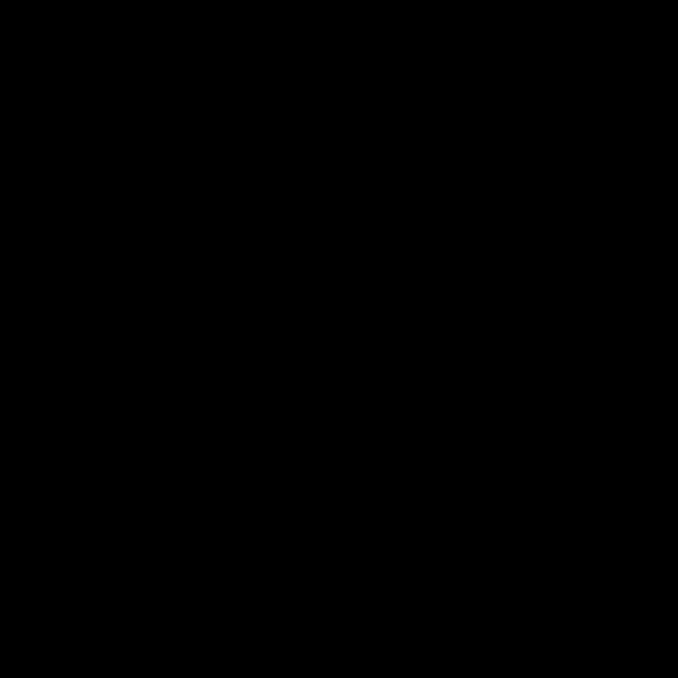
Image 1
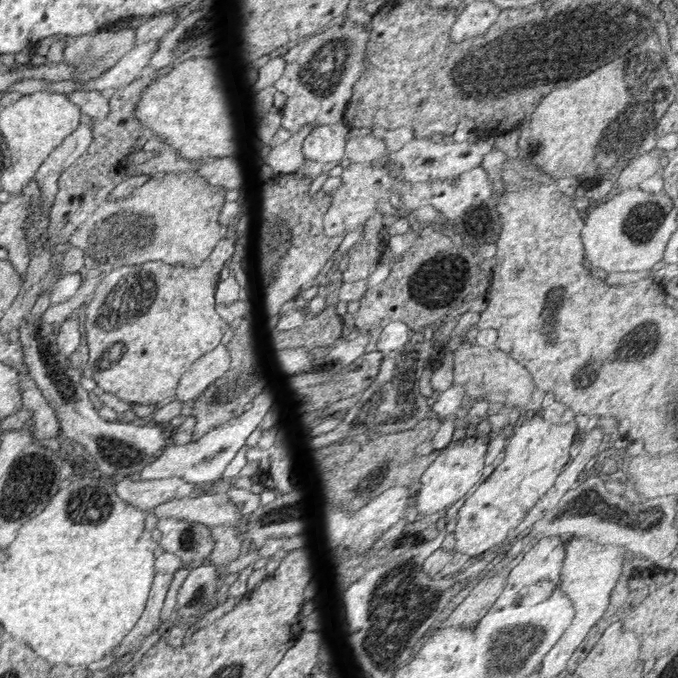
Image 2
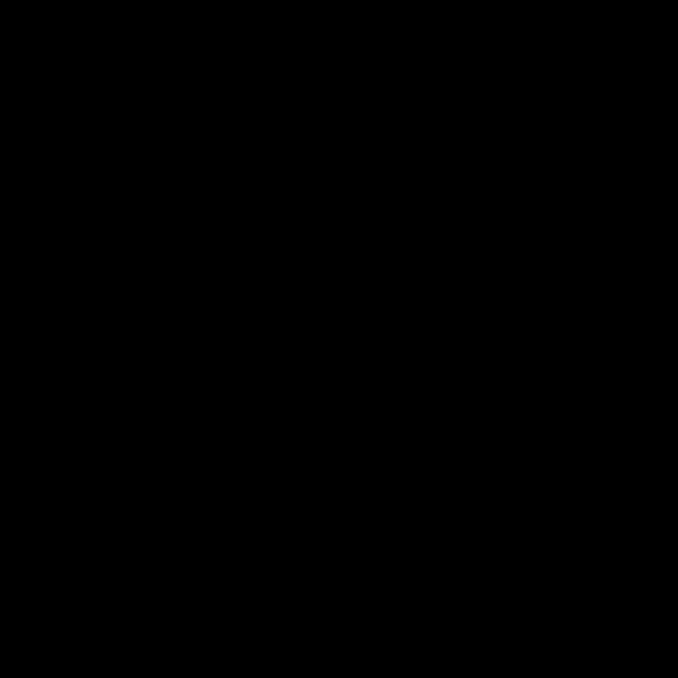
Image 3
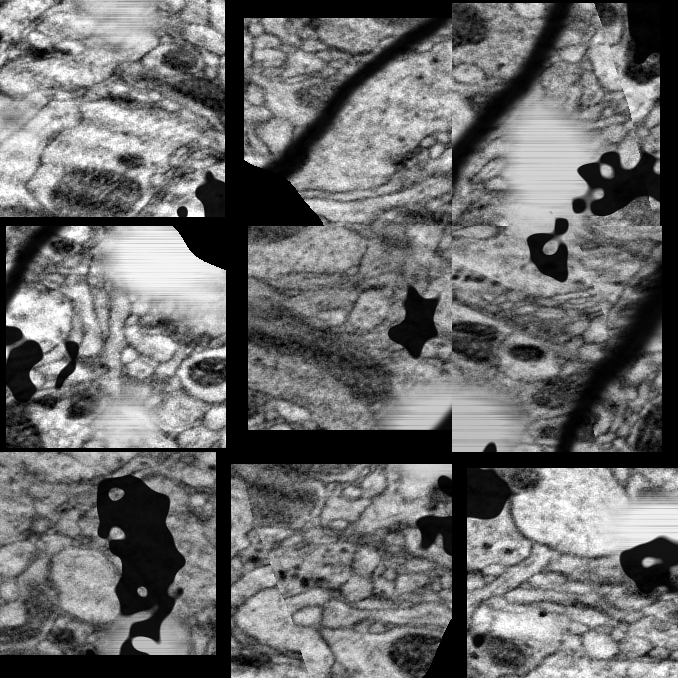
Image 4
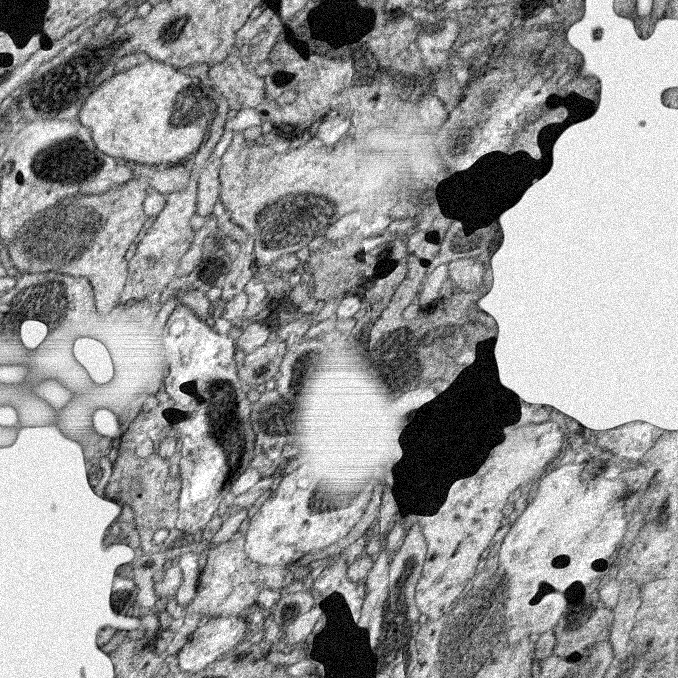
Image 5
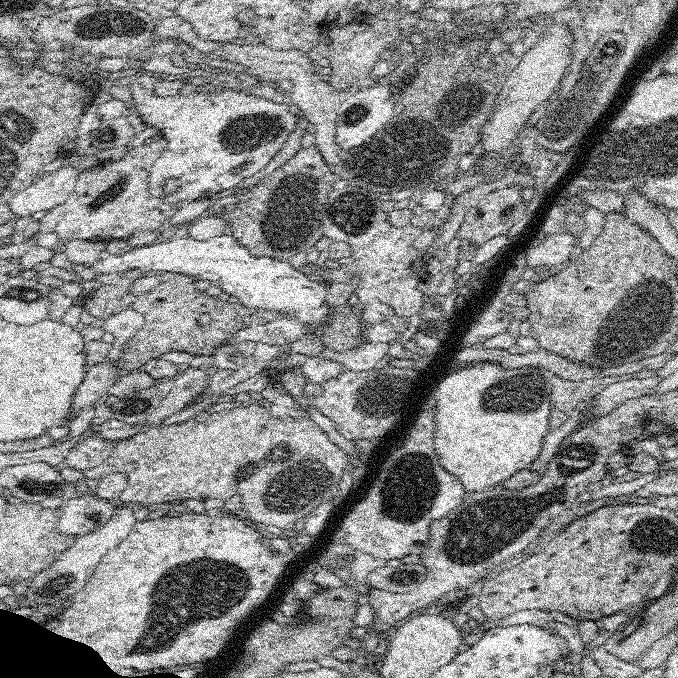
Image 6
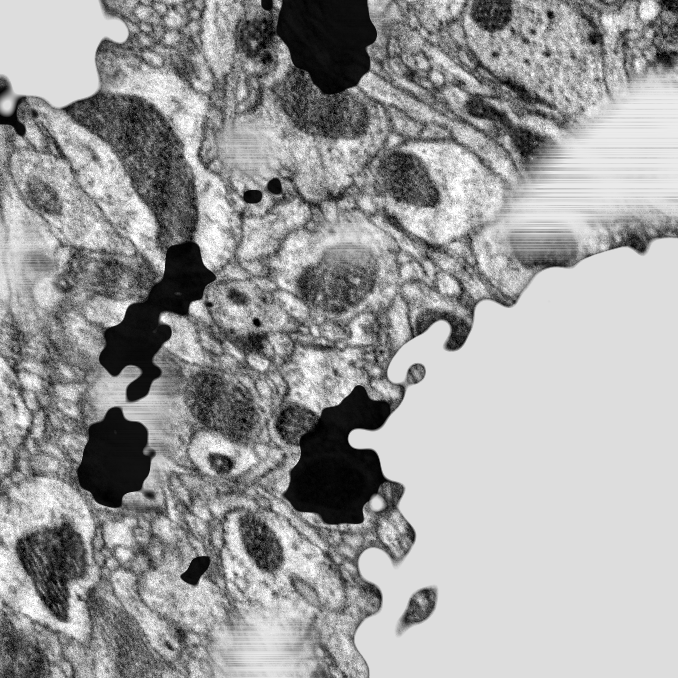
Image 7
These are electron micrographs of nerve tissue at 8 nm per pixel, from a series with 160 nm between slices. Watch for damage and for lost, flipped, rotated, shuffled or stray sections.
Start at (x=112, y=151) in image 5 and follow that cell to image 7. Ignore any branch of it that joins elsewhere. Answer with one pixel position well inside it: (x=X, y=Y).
(x=437, y=191)

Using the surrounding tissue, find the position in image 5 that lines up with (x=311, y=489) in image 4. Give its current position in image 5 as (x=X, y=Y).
(x=11, y=266)

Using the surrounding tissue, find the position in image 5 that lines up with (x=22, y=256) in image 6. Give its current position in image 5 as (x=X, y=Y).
(x=148, y=639)

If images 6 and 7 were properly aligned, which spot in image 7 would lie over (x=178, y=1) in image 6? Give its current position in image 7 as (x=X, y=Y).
(x=174, y=665)

